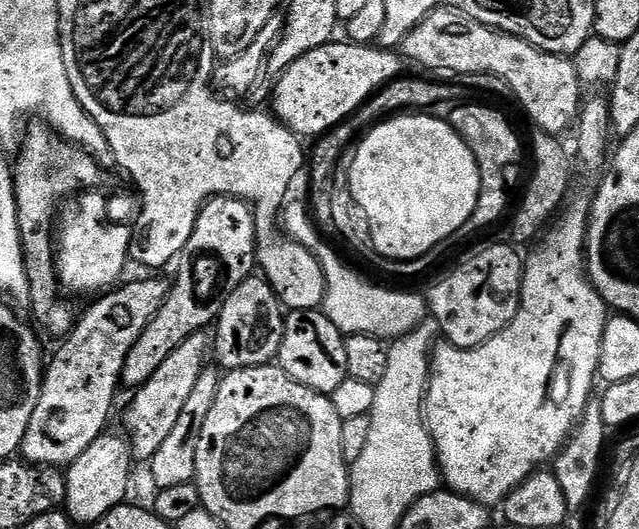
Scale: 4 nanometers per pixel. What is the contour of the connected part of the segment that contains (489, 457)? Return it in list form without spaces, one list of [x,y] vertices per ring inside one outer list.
[[[583,194],[573,198],[566,203],[562,213],[554,219],[550,229],[542,235],[541,241],[534,247],[536,250],[532,252],[531,259],[528,262],[526,259],[525,265],[522,267],[519,307],[511,323],[501,332],[497,332],[497,336],[485,340],[485,344],[480,346],[463,350],[459,346],[453,346],[450,342],[443,340],[431,352],[431,376],[427,379],[427,394],[423,398],[423,423],[431,434],[431,442],[435,445],[435,461],[439,467],[442,481],[445,483],[446,489],[453,490],[456,494],[464,494],[465,497],[488,508],[498,507],[513,488],[520,486],[530,474],[534,474],[544,464],[550,463],[555,455],[562,450],[563,443],[571,437],[572,430],[579,423],[579,419],[583,417],[584,406],[592,397],[591,385],[597,382],[599,341],[603,339],[603,330],[607,326],[609,307],[597,291],[591,287],[591,281],[585,273],[587,220],[591,217],[592,199],[588,195],[586,198]]]

